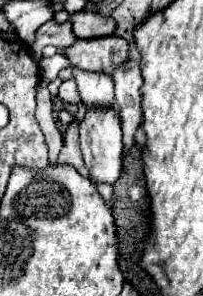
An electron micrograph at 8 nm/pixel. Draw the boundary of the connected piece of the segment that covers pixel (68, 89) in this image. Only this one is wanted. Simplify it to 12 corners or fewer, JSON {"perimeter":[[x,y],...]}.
{"perimeter":[[75,79],[63,81],[59,99],[79,105]]}

